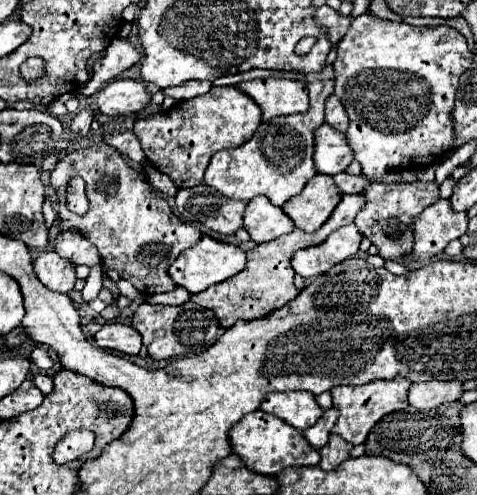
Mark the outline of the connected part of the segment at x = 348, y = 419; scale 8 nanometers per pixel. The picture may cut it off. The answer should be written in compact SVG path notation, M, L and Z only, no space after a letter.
M396 376L394 380L374 380L366 386L338 386L332 388L332 398L334 398L334 406L340 410L340 418L334 424L332 432L340 434L346 442L352 444L364 444L370 428L386 414L390 412L398 412L398 410L406 410L408 408L408 388L412 386L410 380Z

